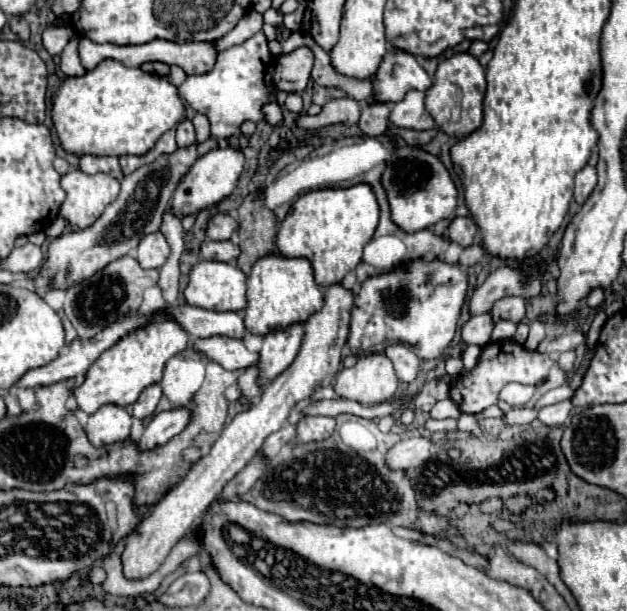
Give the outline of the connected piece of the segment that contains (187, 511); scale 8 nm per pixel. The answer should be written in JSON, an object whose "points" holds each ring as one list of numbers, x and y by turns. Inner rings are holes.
{"points":[[331,285,325,289,325,305,321,311,313,313,305,321,303,345,291,367,287,367,277,379,265,385,261,401,247,407,221,431,209,455,195,463,185,475,185,479,175,489,171,489,163,501,153,505,153,509,145,513,137,529,131,533,131,539,121,555,123,571,129,579,141,579,151,575,165,561,167,553,179,539,191,537,201,513,207,511,207,507,219,497,225,483,231,481,253,459,253,453,259,451,263,439,267,439,271,433,279,431,285,425,289,411,295,405,307,401,319,387,331,385,335,381,335,375,341,367,341,349,349,337,351,307,351,291,343,289,341,285]]}

